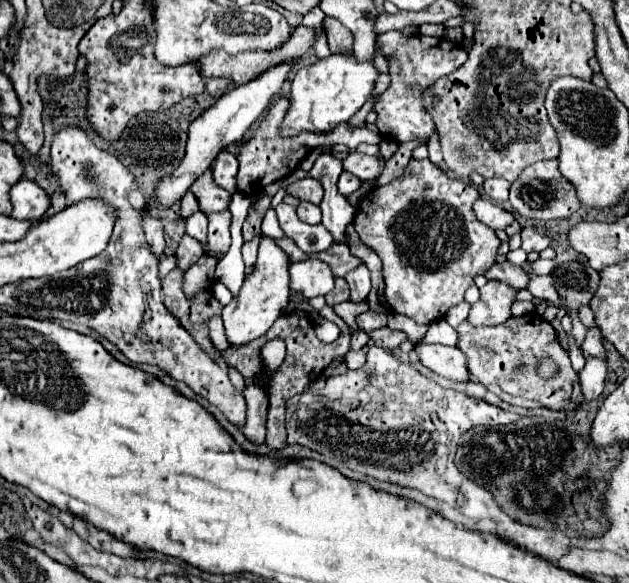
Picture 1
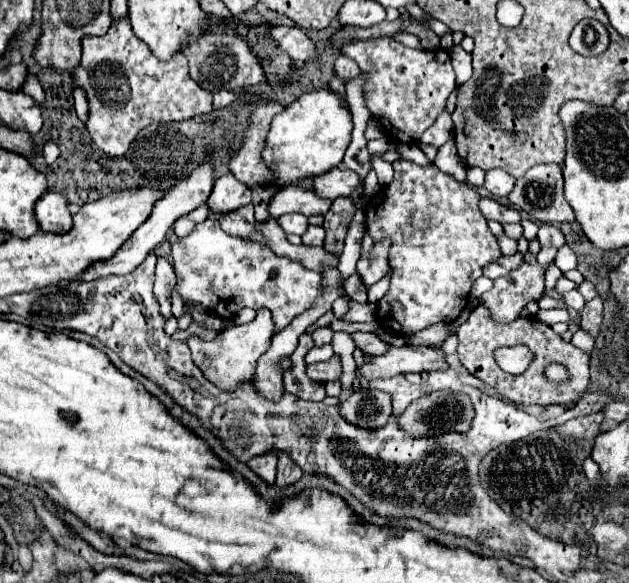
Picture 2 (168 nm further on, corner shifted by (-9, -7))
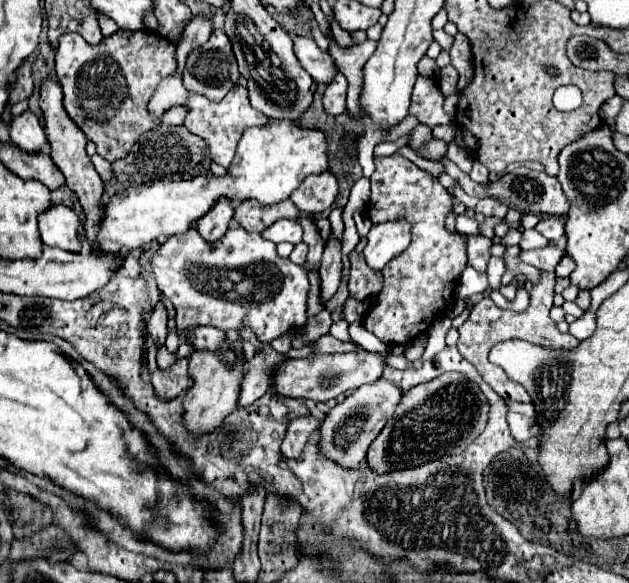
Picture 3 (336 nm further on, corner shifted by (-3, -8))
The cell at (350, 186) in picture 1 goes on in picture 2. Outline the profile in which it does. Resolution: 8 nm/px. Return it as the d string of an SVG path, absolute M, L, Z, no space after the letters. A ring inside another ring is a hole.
M344 197L344 199L336 199L330 207L330 213L324 215L324 231L326 231L326 241L324 247L330 253L340 255L344 249L344 237L348 233L350 221L356 213L356 205L352 197Z

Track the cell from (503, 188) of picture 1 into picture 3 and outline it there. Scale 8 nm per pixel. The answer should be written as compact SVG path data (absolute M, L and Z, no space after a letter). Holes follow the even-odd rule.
M474 160L474 166L472 166L472 172L470 172L470 178L474 182L480 182L480 184L486 184L488 182L488 168L484 164L480 164L478 160Z

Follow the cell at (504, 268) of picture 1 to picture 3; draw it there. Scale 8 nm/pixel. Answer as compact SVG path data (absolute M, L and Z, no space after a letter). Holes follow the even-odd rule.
M468 236L466 240L466 254L468 254L468 264L474 266L478 272L486 272L486 264L490 258L488 248L492 246L492 240L484 236Z

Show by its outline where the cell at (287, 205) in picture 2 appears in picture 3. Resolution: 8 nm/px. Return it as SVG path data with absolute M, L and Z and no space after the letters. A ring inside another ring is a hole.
M244 200L234 208L234 220L246 232L262 232L280 218L296 220L298 216L308 216L308 214L300 212L290 200L278 202L274 206L262 206L256 200Z

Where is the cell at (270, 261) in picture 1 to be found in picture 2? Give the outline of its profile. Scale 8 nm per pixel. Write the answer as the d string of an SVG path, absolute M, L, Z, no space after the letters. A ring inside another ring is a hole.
M264 307L256 313L254 321L246 323L246 325L236 325L232 329L220 331L216 339L212 341L204 341L198 335L192 335L186 345L192 351L192 359L194 363L204 371L204 375L216 383L218 387L232 391L236 389L242 381L250 381L254 377L256 371L256 361L262 353L268 351L268 347L272 345L272 337L274 337L274 323L272 323L272 313Z

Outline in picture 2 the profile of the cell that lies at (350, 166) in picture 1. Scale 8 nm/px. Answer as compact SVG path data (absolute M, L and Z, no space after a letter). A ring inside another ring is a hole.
M336 167L336 171L328 171L328 175L318 175L314 179L314 191L320 197L326 199L336 199L340 195L350 195L356 189L362 189L360 203L364 205L368 197L364 195L364 179L360 179L358 173L346 169L346 167Z

